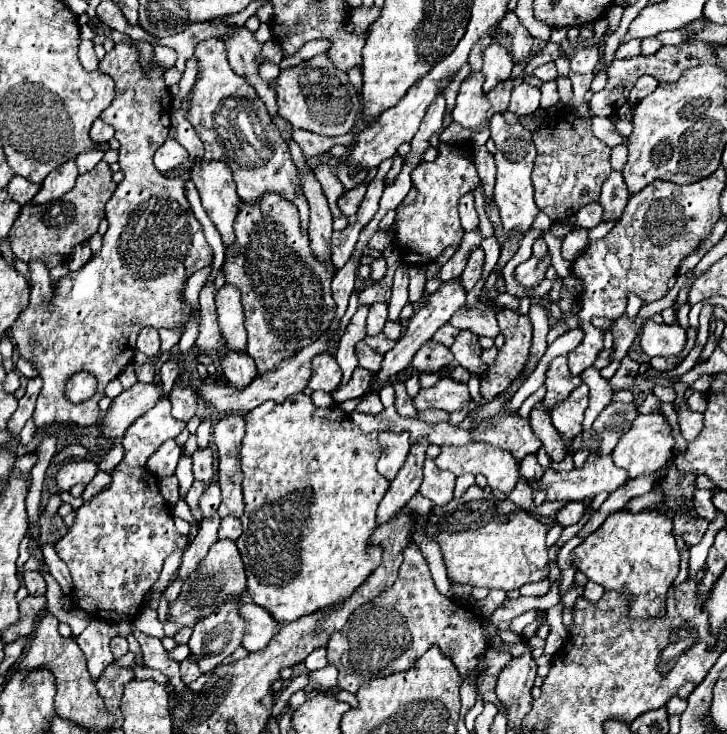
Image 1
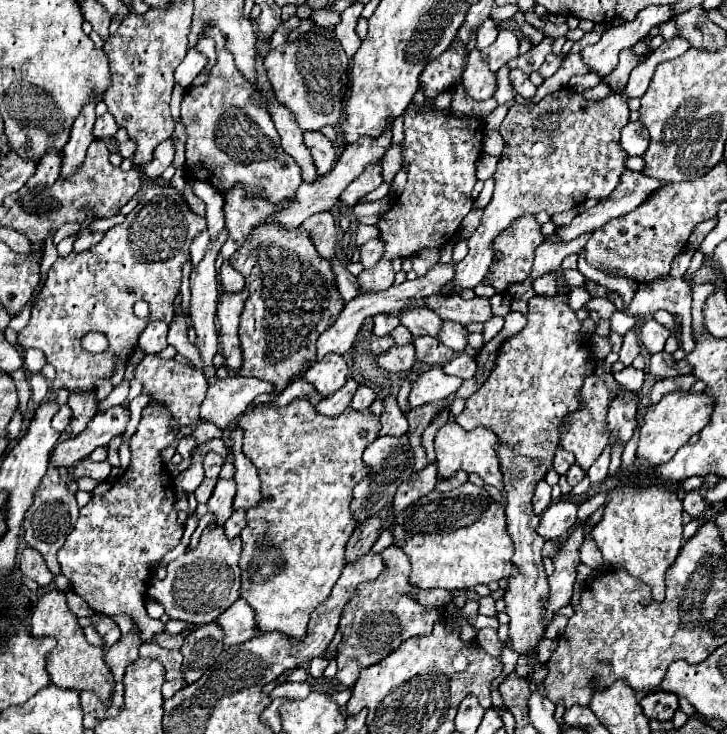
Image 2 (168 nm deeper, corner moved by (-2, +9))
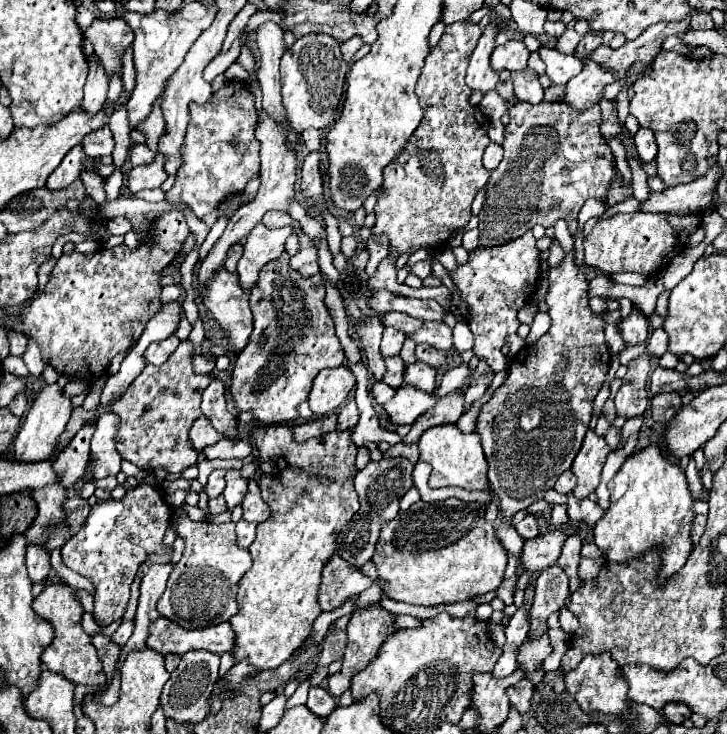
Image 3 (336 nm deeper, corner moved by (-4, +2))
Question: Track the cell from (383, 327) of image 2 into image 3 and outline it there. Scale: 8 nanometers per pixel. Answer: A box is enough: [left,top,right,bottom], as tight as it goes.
[381,327,405,357]

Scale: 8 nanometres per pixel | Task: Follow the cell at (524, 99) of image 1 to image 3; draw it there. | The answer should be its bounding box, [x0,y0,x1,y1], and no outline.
[511,69,543,103]

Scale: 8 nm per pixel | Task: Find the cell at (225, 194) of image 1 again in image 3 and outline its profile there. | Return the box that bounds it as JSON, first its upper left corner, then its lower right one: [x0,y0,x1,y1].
[237,223,295,291]

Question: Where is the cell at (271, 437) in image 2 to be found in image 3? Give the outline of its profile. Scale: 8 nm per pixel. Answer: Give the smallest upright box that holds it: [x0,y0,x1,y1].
[229,425,359,671]

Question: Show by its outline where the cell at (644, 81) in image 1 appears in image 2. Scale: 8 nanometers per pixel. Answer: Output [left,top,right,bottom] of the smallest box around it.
[453,36,689,290]

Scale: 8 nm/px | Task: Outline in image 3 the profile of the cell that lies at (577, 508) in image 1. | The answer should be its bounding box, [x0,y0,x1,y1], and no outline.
[519,529,567,571]

